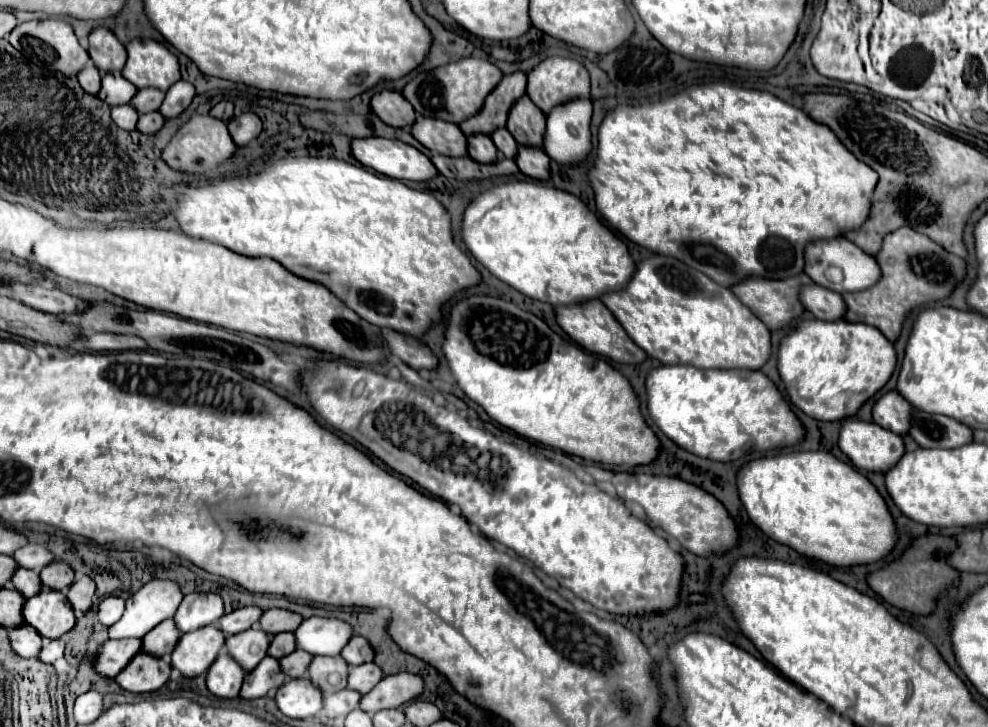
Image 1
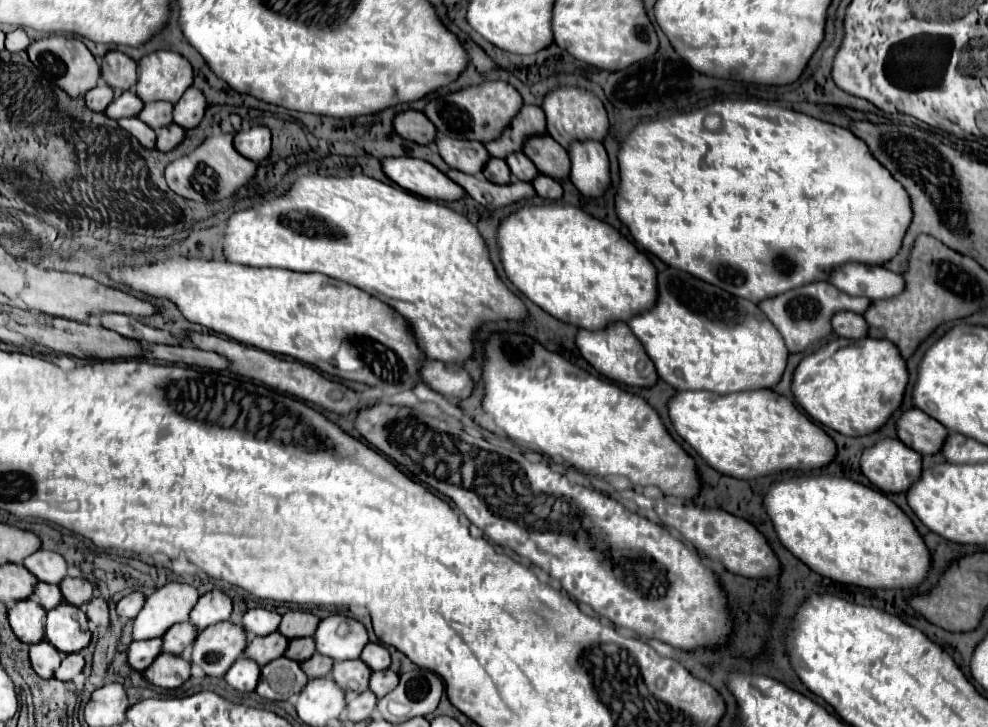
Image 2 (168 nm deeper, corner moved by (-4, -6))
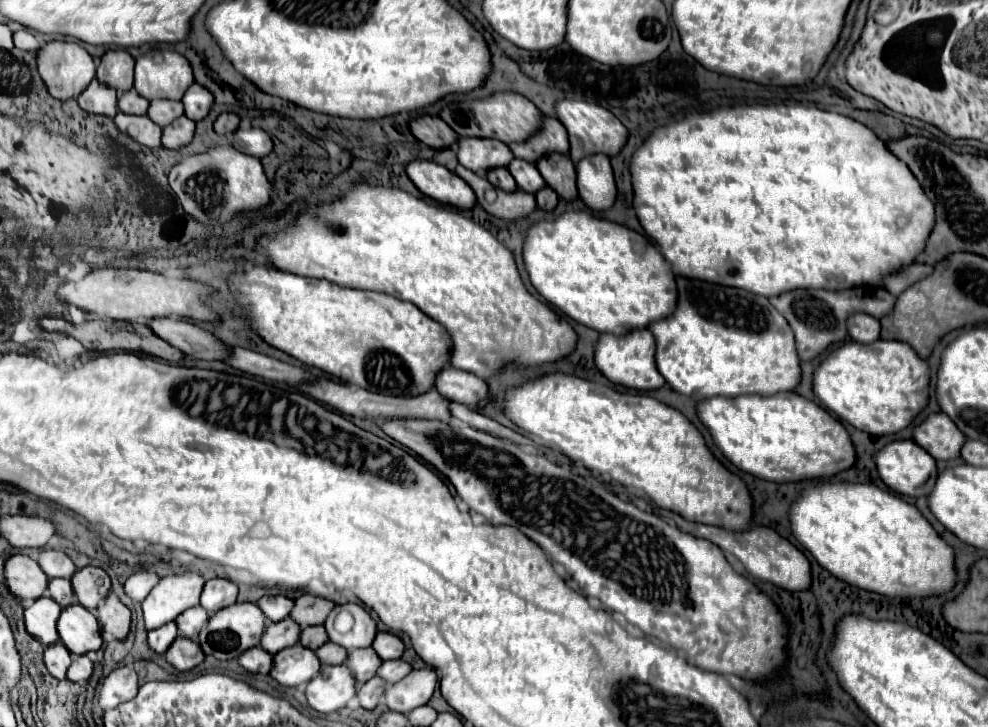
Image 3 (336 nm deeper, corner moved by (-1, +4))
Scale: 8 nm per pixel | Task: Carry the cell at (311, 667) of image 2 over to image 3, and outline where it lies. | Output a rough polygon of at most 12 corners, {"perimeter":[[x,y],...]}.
{"perimeter":[[333,642],[323,644],[317,656],[323,664],[345,664],[347,650]]}

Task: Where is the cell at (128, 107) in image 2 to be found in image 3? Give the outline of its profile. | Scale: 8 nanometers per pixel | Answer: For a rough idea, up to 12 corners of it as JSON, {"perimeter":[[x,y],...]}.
{"perimeter":[[135,90],[119,94],[121,112],[143,116],[149,100]]}

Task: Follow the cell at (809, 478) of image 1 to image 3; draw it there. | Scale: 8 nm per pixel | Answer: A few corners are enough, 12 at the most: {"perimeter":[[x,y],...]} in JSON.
{"perimeter":[[823,482],[791,506],[795,538],[861,590],[929,598],[953,548],[873,484]]}

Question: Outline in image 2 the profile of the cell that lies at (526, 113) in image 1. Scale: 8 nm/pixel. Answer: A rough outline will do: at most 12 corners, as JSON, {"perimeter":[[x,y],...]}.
{"perimeter":[[548,134],[530,136],[522,152],[540,174],[568,178],[568,152]]}

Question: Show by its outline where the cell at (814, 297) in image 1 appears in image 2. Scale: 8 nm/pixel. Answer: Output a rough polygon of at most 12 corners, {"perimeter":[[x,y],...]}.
{"perimeter":[[836,312],[836,336],[866,336],[866,320],[854,312]]}

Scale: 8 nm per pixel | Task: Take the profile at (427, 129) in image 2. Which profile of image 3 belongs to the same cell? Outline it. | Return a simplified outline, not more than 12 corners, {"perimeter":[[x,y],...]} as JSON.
{"perimeter":[[439,116],[411,120],[411,132],[433,150],[453,148],[459,138]]}

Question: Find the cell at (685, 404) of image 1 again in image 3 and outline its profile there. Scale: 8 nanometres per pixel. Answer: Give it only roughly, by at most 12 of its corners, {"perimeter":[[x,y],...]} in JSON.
{"perimeter":[[795,392],[701,400],[739,470],[831,478],[857,460],[847,428]]}

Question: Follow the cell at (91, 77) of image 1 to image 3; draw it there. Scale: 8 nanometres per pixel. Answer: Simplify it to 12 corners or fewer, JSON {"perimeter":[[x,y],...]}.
{"perimeter":[[97,80],[77,102],[85,112],[113,118],[119,112],[117,92]]}

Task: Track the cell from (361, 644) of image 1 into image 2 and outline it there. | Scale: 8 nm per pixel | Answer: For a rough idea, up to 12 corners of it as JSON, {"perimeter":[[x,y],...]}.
{"perimeter":[[368,642],[360,654],[370,670],[386,670],[390,654],[384,646]]}

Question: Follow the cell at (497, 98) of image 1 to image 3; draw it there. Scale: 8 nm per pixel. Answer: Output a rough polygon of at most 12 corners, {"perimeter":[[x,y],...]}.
{"perimeter":[[545,118],[543,128],[521,144],[515,158],[531,164],[551,152],[569,154],[567,130]]}

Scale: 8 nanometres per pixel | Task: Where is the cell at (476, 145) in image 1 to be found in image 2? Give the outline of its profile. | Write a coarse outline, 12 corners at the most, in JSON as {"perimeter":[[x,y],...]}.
{"perimeter":[[490,158],[482,174],[494,184],[510,182],[502,158]]}

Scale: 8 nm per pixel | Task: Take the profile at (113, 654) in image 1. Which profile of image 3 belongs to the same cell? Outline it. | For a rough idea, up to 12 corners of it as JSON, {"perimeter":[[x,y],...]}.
{"perimeter":[[169,622],[149,632],[149,646],[165,654],[177,638],[177,624]]}

